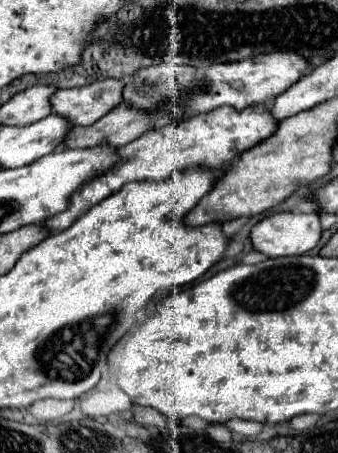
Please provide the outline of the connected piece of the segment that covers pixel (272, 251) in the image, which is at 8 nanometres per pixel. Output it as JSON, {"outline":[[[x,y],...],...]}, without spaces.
{"outline":[[[291,211],[275,213],[253,225],[249,237],[255,251],[267,257],[303,255],[321,239],[319,215]]]}

